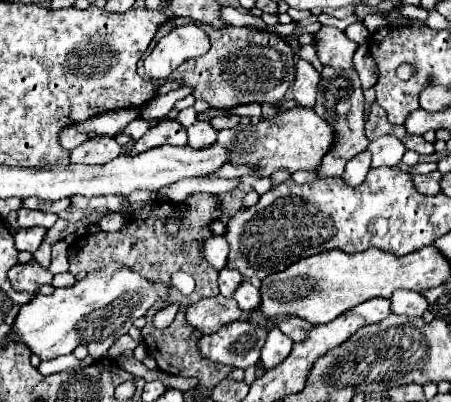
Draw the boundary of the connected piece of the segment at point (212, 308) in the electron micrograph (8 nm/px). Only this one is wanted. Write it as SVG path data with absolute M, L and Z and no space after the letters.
M223 296L203 298L191 308L187 308L187 320L193 328L201 330L203 334L213 334L219 326L227 322L235 322L241 318L241 310L235 300L227 300Z

